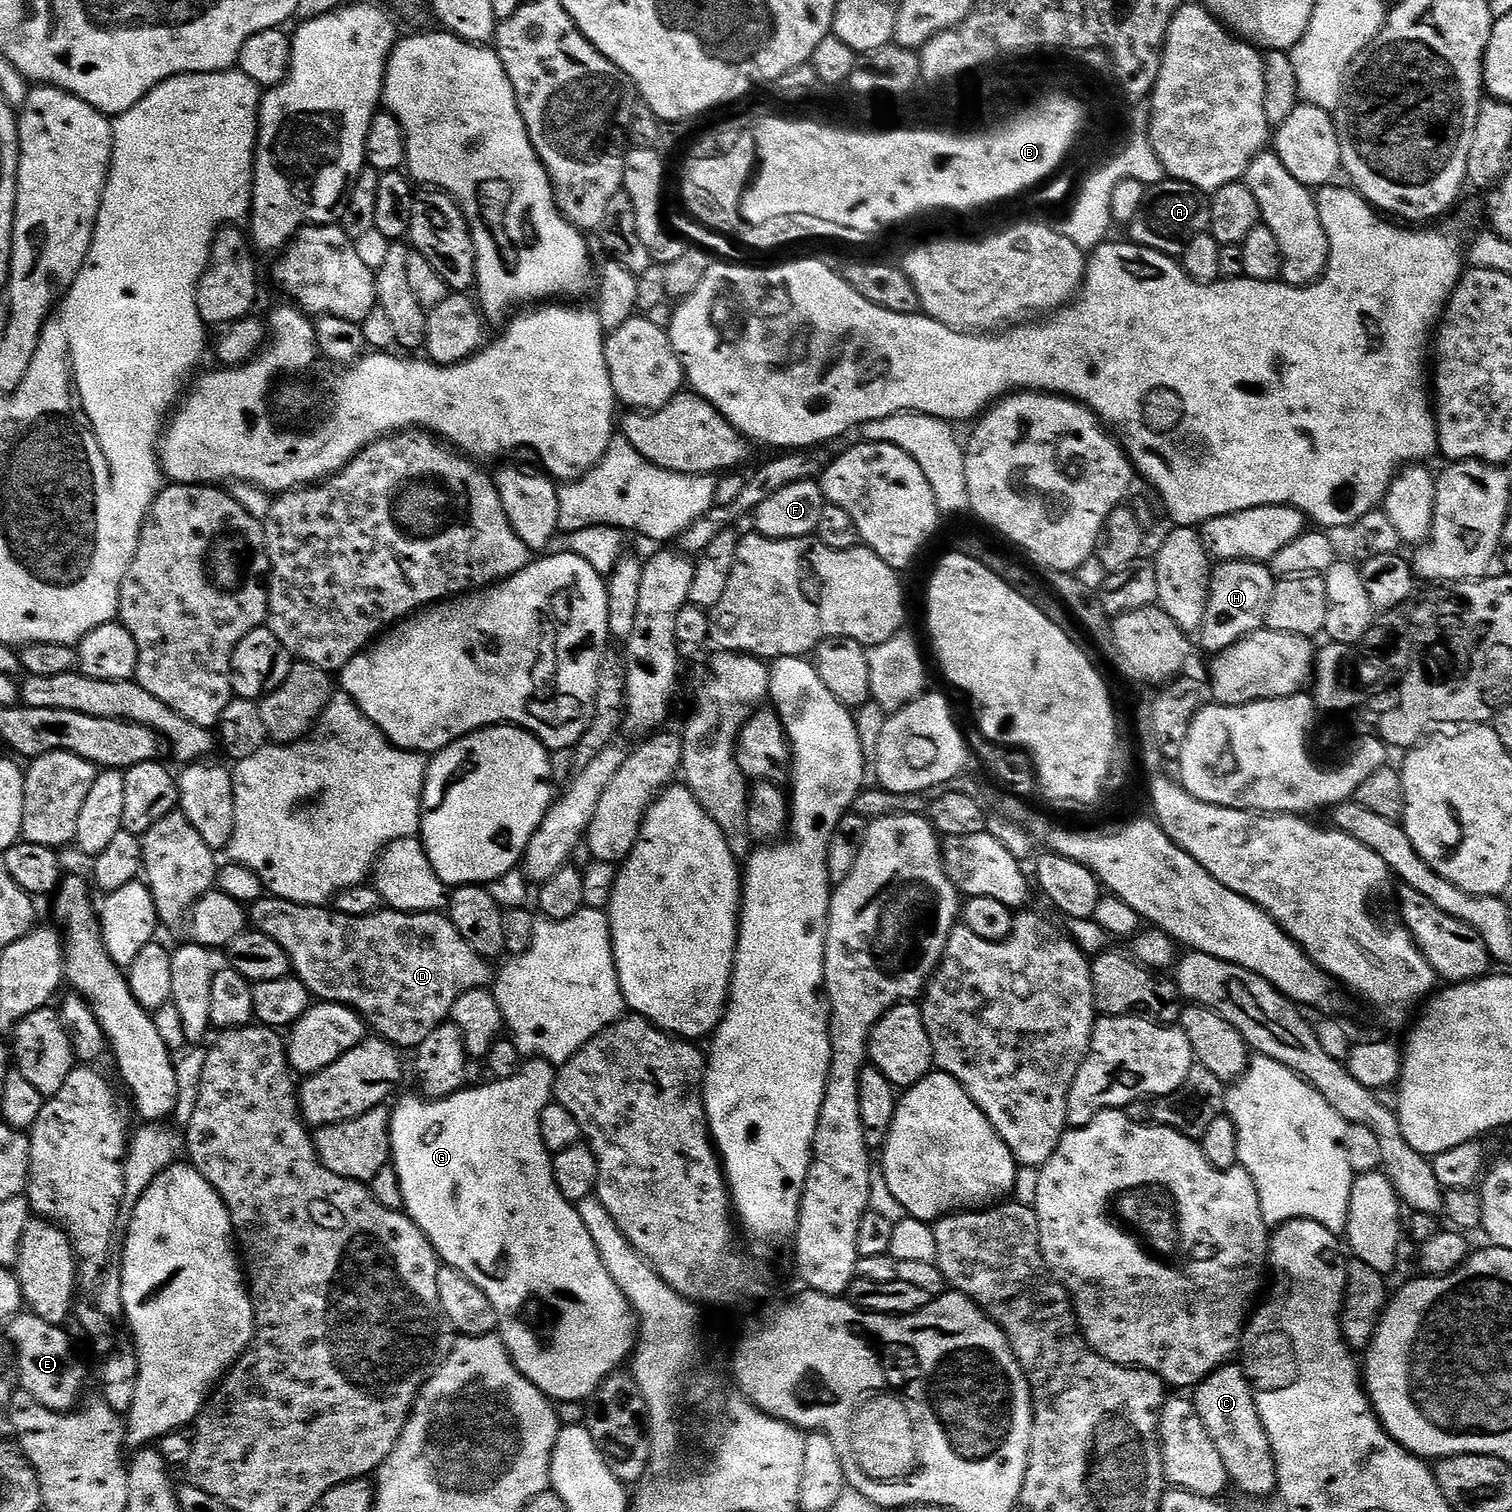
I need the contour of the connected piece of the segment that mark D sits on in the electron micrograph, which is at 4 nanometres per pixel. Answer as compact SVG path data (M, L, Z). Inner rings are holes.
M271 894L250 904L250 924L286 950L292 972L303 982L317 1001L345 1004L354 1009L377 1037L397 1049L414 1050L438 1026L451 1017L454 1002L464 992L488 988L494 980L494 968L458 934L444 912L394 912L381 910L372 916L348 916L332 906L295 904Z

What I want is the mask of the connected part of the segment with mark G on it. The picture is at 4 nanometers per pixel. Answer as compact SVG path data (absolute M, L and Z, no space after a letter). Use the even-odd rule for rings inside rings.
M529 1059L523 1068L514 1074L514 1078L505 1080L493 1079L491 1082L481 1083L479 1086L468 1086L445 1100L429 1100L423 1095L404 1096L397 1102L392 1113L392 1154L391 1163L394 1165L398 1178L402 1182L404 1195L404 1211L413 1222L424 1231L426 1238L434 1246L437 1256L447 1267L462 1273L474 1286L486 1294L486 1298L494 1306L498 1321L498 1335L503 1340L506 1350L512 1355L516 1369L522 1373L538 1390L542 1390L553 1402L560 1400L587 1401L600 1389L601 1384L617 1371L620 1363L631 1357L636 1347L638 1335L638 1321L627 1298L622 1294L610 1278L610 1270L602 1262L602 1254L598 1254L598 1246L594 1246L594 1238L590 1238L590 1230L580 1217L580 1209L571 1200L567 1200L558 1190L554 1170L552 1169L553 1153L546 1150L542 1142L540 1129L540 1115L548 1104L553 1103L556 1087L557 1069L547 1060Z

